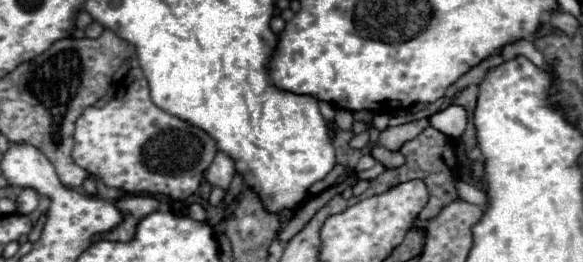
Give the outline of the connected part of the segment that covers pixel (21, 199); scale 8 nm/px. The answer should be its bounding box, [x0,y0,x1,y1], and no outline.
[16,189,38,215]

